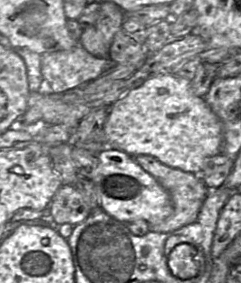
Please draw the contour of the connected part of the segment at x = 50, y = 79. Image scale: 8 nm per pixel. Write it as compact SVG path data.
M81 44L69 50L44 53L41 56L42 76L53 93L73 90L117 65L110 58L93 56Z

